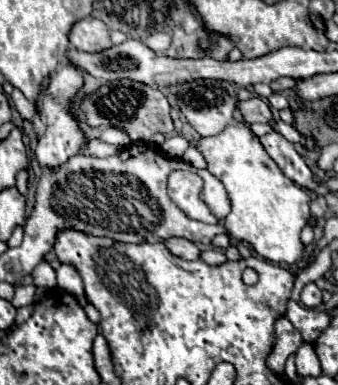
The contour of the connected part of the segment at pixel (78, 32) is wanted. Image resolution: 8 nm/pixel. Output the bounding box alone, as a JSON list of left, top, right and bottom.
[68,16,112,52]

